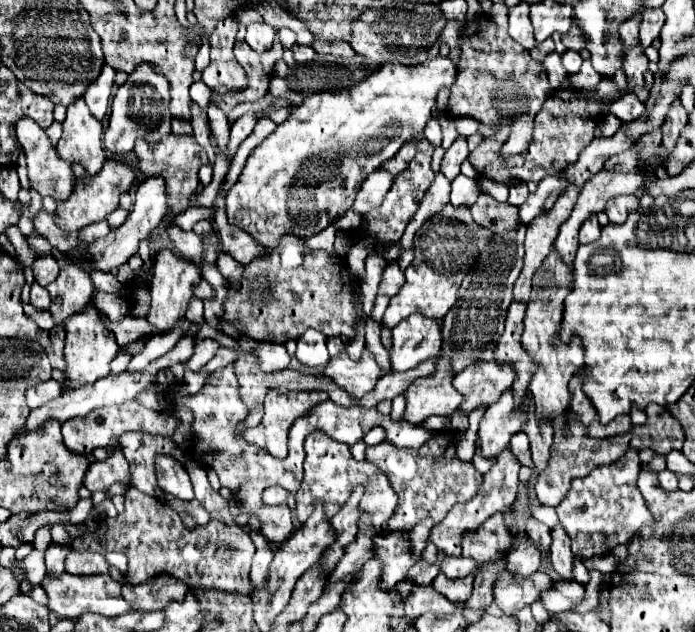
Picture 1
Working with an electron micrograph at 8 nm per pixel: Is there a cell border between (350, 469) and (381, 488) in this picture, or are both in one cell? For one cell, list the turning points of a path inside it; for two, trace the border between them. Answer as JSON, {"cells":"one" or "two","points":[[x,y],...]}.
{"cells":"one","points":[[365,481]]}

